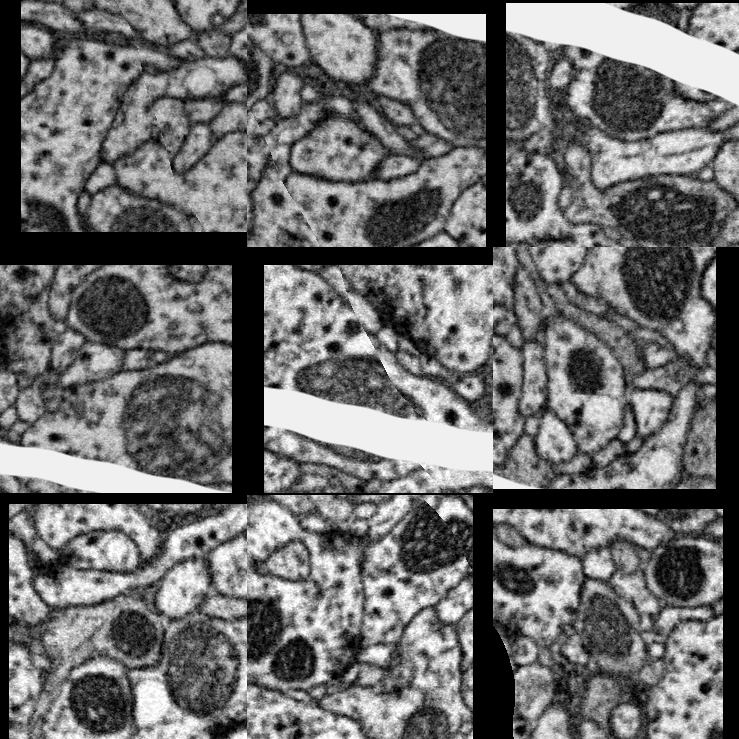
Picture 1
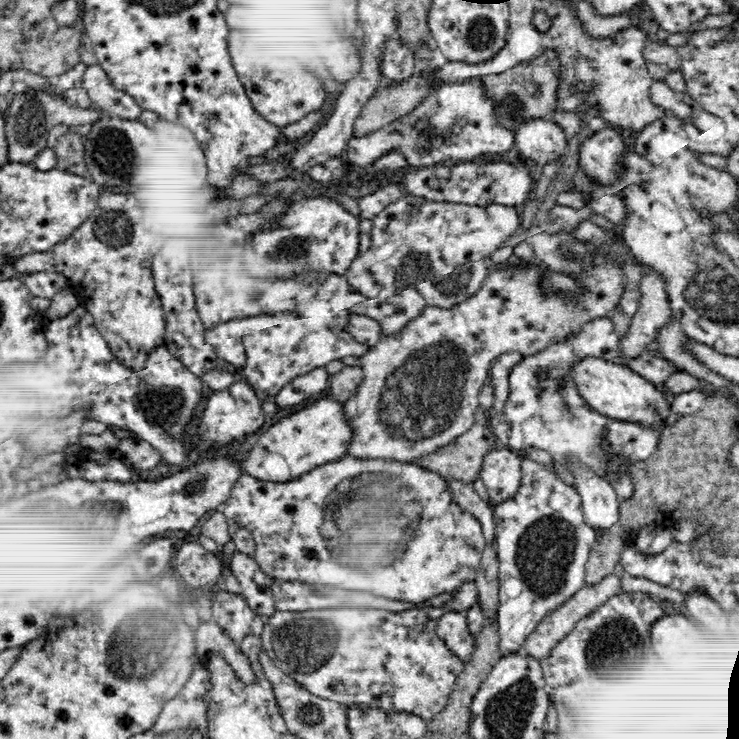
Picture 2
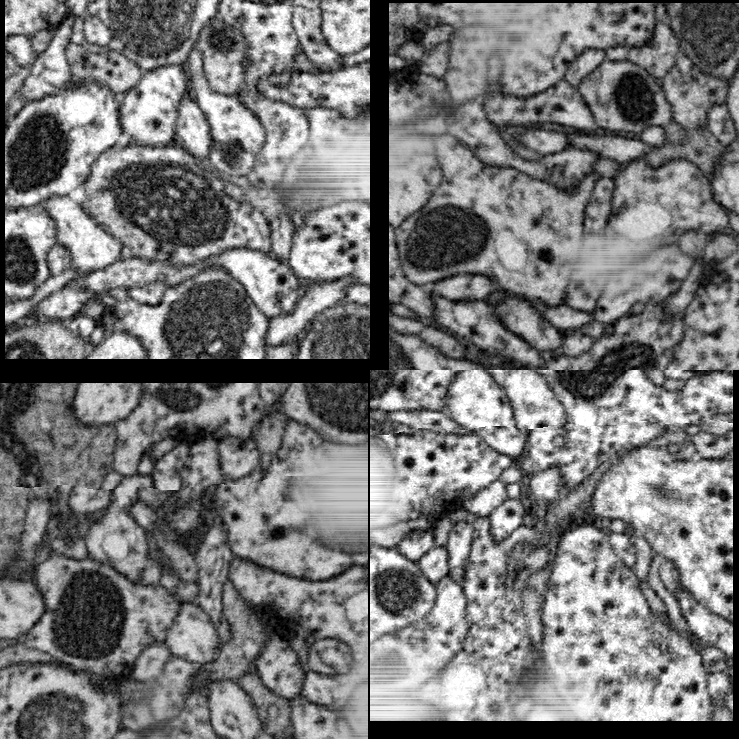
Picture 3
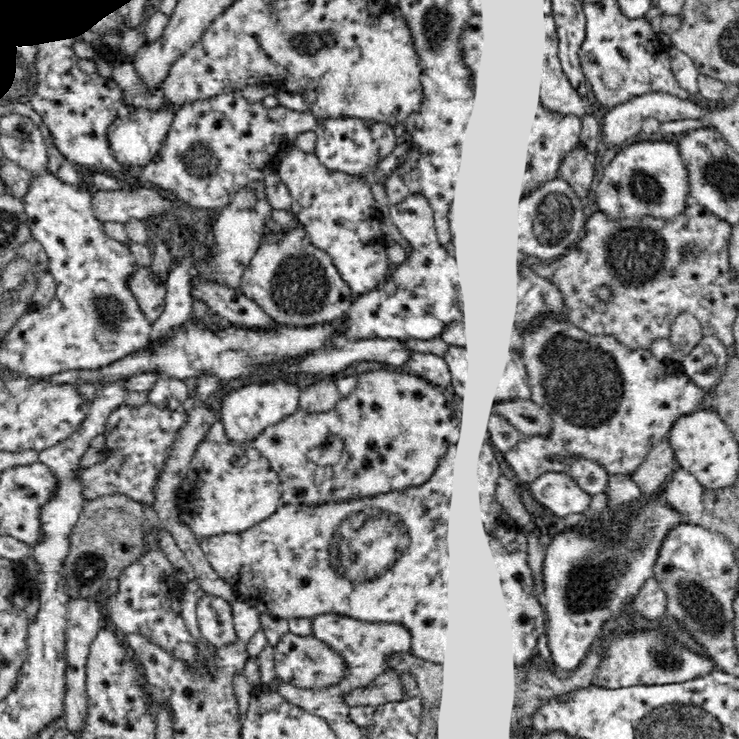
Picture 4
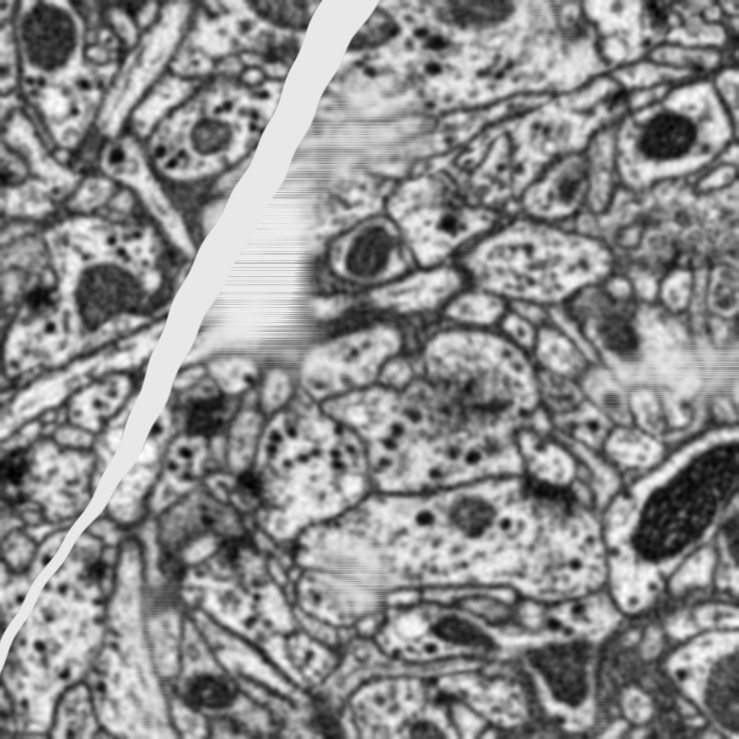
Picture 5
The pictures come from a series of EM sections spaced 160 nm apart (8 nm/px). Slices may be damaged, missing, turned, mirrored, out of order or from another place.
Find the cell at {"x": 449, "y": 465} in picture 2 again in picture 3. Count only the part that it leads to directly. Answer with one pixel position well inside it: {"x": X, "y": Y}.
{"x": 268, "y": 438}

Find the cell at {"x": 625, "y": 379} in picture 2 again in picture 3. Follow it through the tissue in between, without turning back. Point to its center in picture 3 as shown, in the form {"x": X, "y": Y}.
{"x": 109, "y": 393}

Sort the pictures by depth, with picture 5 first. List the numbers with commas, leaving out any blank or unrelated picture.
5, 4, 3, 1, 2

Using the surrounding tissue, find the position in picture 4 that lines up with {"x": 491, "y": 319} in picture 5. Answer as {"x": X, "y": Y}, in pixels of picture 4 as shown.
{"x": 419, "y": 365}

